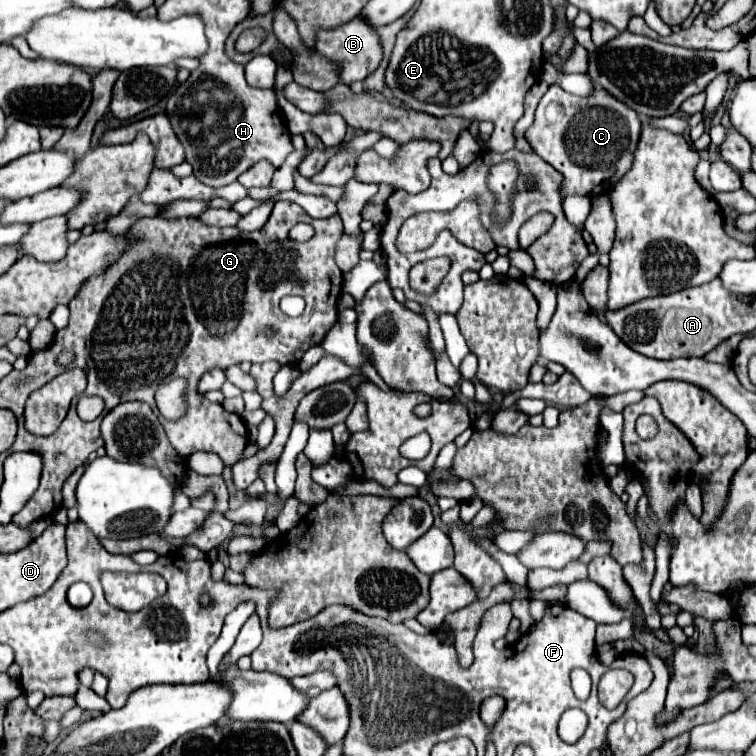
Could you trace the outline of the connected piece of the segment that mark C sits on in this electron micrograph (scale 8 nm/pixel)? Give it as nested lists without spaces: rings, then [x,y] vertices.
[[[560,86],[548,88],[536,108],[534,124],[526,130],[526,140],[534,152],[564,176],[568,194],[584,196],[610,192],[614,188],[632,164],[638,138],[640,120],[632,108],[604,90],[594,90],[590,98],[580,98],[564,92]]]

